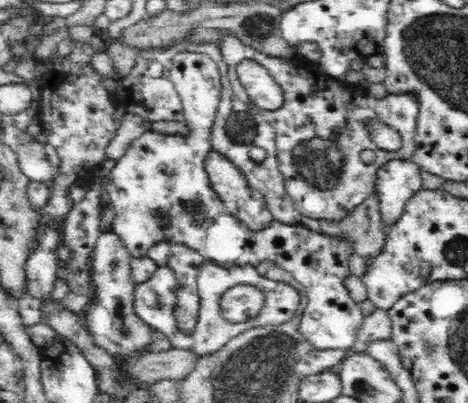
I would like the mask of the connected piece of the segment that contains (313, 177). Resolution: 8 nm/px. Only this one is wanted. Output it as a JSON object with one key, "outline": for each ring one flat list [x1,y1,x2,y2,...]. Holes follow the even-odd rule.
{"outline":[[231,34,223,37,219,46,237,99,253,106,237,75,239,63,245,60,265,67,285,95,285,103,279,109,260,111,274,129,278,168,283,174,286,191,302,217,339,224,375,189,376,172,382,165,393,159,413,159,417,151,415,137,419,118,419,98,415,94,388,94,379,98,362,87,345,89,339,80,325,74,317,62,296,58,295,55,290,59,271,57],[379,121,399,133,402,139,399,151,387,151,375,144,369,125],[365,149,375,153,373,163,361,161]]}

